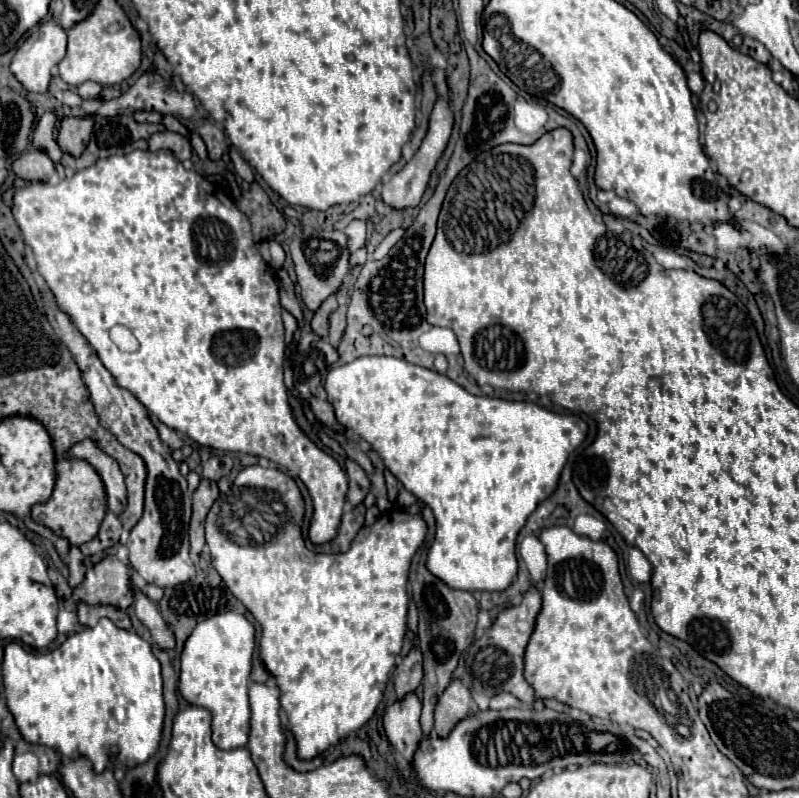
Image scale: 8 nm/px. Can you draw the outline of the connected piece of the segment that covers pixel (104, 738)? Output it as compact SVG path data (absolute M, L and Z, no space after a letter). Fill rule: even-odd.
M102 618L94 628L86 628L70 636L62 646L46 654L26 652L24 646L12 641L6 646L2 661L4 688L8 708L26 742L56 748L68 758L86 756L96 772L106 768L130 768L144 764L154 756L164 726L164 696L160 662L152 652L152 644L134 632L116 628Z

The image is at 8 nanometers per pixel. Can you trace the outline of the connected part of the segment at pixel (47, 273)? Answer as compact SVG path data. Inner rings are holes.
M134 150L129 154L121 152L120 154L112 154L110 158L98 160L96 164L92 164L86 170L74 170L72 168L72 178L66 178L56 186L48 186L42 182L30 182L28 186L16 190L12 214L20 226L26 242L30 244L32 252L36 254L38 272L46 280L48 288L54 292L60 310L64 310L72 318L72 324L84 334L84 338L96 350L98 358L112 372L116 382L120 386L124 386L126 390L130 390L146 406L146 410L152 416L156 416L162 424L190 436L194 442L198 442L198 445L222 452L244 452L244 454L262 456L262 458L276 462L280 468L292 470L306 484L306 488L312 496L312 502L314 502L314 516L312 516L310 532L308 532L310 540L314 544L324 544L324 542L334 540L338 534L342 508L346 502L348 478L346 478L346 472L342 470L342 466L338 464L338 460L332 458L330 454L322 452L300 430L300 426L294 420L292 408L288 404L288 390L284 386L286 342L284 342L284 324L280 318L282 306L280 306L280 298L278 298L276 276L274 276L272 268L264 262L260 252L256 250L250 220L236 208L236 204L224 192L216 190L200 174L196 174L194 170L186 170L170 150L160 150L160 152ZM116 324L124 324L134 332L134 336L140 340L138 352L132 352L132 354L122 352L108 338L108 330Z

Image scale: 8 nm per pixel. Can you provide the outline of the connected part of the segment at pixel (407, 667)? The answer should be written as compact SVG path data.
M412 648L410 654L398 666L398 670L394 670L394 674L392 674L396 700L404 698L408 692L414 692L420 686L422 676L424 676L424 672L422 672L422 654L420 654L418 648Z

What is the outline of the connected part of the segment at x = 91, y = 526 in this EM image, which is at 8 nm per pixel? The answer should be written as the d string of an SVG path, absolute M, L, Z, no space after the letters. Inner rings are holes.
M78 458L56 462L56 484L50 500L46 504L36 504L32 508L32 520L50 528L54 534L64 536L70 544L80 546L98 534L102 518L106 514L106 490L96 474L96 470Z

